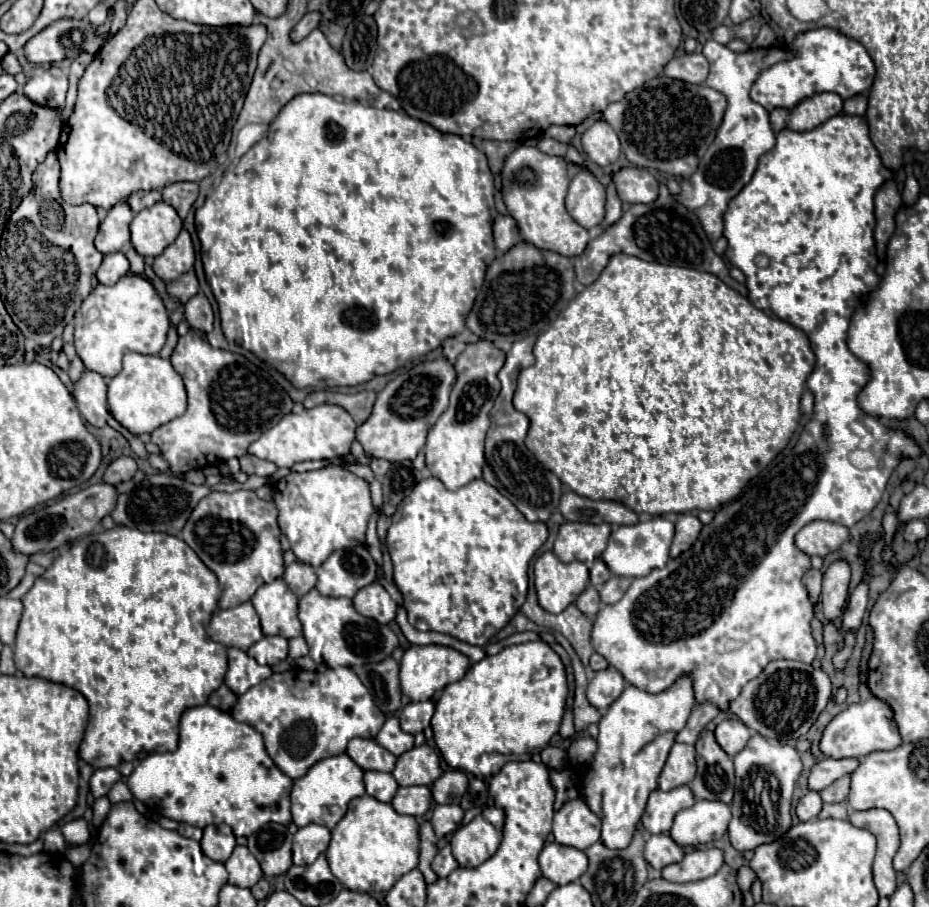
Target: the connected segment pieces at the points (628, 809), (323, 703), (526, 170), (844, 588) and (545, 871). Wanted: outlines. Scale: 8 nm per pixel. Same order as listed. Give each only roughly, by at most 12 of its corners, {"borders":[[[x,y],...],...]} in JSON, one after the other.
{"borders":[[[678,679],[600,719],[582,799],[626,849],[694,707]],[[350,667],[272,673],[232,717],[292,779],[386,719]],[[518,145],[502,197],[526,243],[564,257],[590,237],[564,209],[562,157]],[[834,561],[824,573],[820,595],[826,621],[842,615],[848,563]],[[544,845],[542,875],[556,885],[580,879],[588,867],[584,851]]]}

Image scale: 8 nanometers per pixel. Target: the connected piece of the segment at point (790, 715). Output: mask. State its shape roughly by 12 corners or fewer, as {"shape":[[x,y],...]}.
{"shape":[[770,661],[730,711],[786,743],[830,697],[822,669]]}

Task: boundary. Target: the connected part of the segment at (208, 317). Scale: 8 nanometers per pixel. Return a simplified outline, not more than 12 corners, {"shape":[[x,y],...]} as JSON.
{"shape":[[202,293],[186,303],[184,317],[194,331],[212,331],[212,307]]}

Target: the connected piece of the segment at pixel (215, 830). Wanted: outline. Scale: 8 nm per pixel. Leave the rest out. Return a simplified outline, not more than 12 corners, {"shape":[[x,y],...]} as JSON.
{"shape":[[208,825],[200,840],[210,859],[224,863],[236,847],[232,829]]}

